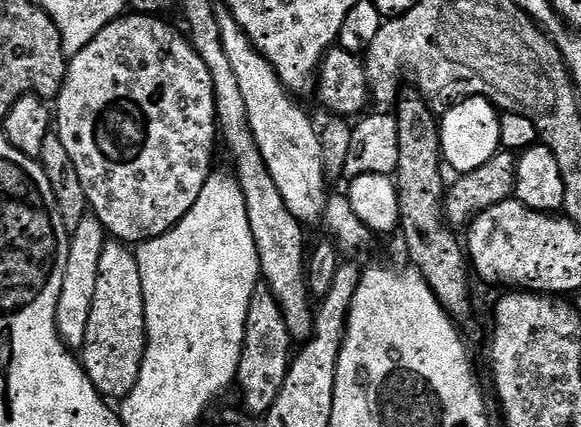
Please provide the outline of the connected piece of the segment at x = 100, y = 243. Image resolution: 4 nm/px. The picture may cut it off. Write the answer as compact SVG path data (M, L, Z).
M89 216L70 231L68 255L66 256L66 276L62 280L62 296L58 296L56 327L60 338L69 350L76 352L86 340L86 324L90 324L90 308L94 304L94 291L98 284L98 260L106 241L106 231L95 216Z

